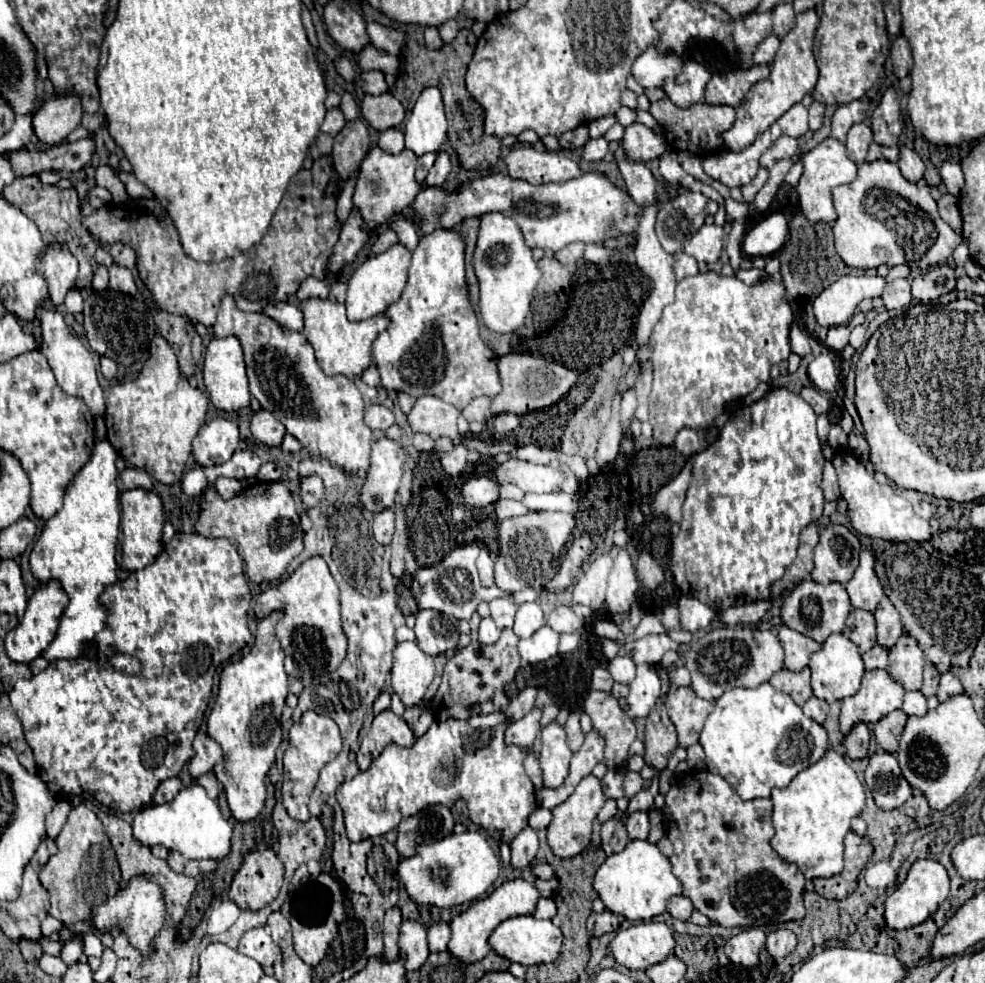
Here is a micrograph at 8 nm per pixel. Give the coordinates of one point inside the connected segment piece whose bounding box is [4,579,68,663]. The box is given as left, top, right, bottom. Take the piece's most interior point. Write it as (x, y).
(40, 623)

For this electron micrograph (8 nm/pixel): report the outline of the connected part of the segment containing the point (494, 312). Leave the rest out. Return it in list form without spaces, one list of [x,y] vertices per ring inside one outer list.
[[[504,213],[482,215],[474,251],[474,271],[480,283],[480,313],[486,327],[494,333],[512,333],[520,329],[530,313],[534,289],[540,281],[540,269],[512,217],[506,217]]]

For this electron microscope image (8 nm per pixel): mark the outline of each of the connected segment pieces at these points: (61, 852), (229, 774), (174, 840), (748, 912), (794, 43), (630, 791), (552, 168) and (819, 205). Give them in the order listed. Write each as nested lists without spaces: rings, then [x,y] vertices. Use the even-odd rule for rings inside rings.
[[[78,805],[72,809],[66,825],[56,837],[58,853],[40,871],[40,883],[50,893],[50,915],[62,921],[64,925],[74,925],[88,919],[90,911],[106,901],[108,895],[114,895],[120,887],[120,869],[100,819],[94,811]]]
[[[274,611],[260,619],[250,655],[224,667],[216,705],[206,719],[208,735],[224,751],[224,759],[216,763],[212,771],[224,785],[230,811],[238,821],[252,821],[262,811],[266,799],[266,773],[274,763],[276,749],[282,741],[280,715],[288,695],[288,675],[284,671],[284,651],[274,633],[282,615],[282,611]]]
[[[202,785],[184,787],[172,801],[152,805],[134,815],[134,837],[148,845],[164,845],[170,851],[182,853],[186,859],[222,859],[230,851],[232,825],[224,819],[216,801],[212,801]]]
[[[690,771],[672,783],[666,793],[664,825],[666,835],[674,845],[670,861],[672,873],[684,887],[682,895],[690,897],[694,909],[706,915],[712,923],[722,927],[770,927],[786,921],[800,921],[804,917],[804,875],[796,865],[782,861],[770,847],[774,837],[770,799],[742,801],[720,775],[710,771]]]
[[[808,9],[800,15],[796,15],[796,27],[780,41],[780,49],[774,57],[774,63],[770,67],[770,77],[766,81],[756,83],[744,97],[742,105],[736,109],[736,121],[732,129],[728,129],[722,137],[730,151],[740,151],[748,147],[758,133],[768,129],[776,119],[780,119],[792,105],[800,103],[804,95],[814,91],[814,85],[818,81],[818,67],[814,61],[814,35],[816,27],[820,23],[820,17],[816,9]]]
[[[626,771],[626,775],[624,775],[624,783],[622,783],[622,787],[624,787],[624,797],[630,801],[630,799],[642,789],[642,783],[644,783],[644,779],[640,777],[640,773]]]
[[[528,143],[514,145],[504,163],[512,179],[522,179],[532,185],[542,185],[550,181],[564,183],[572,177],[582,175],[582,169],[572,159],[562,157],[556,151],[536,149]]]
[[[828,137],[824,139],[822,143],[818,143],[812,151],[808,151],[802,159],[804,163],[804,173],[800,177],[800,183],[798,183],[798,197],[800,197],[800,207],[802,207],[802,213],[818,223],[818,221],[824,221],[824,223],[832,223],[836,219],[836,211],[834,211],[834,205],[832,205],[832,189],[838,187],[838,185],[846,185],[846,183],[852,183],[856,179],[856,173],[858,173],[858,167],[856,163],[848,157],[846,153],[846,147]]]

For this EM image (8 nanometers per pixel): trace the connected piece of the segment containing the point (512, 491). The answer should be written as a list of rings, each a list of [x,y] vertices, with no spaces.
[[[505,484],[500,486],[500,498],[521,500],[524,496],[525,493],[518,490],[518,487],[513,484]]]

